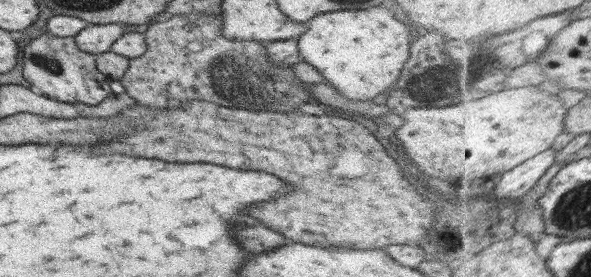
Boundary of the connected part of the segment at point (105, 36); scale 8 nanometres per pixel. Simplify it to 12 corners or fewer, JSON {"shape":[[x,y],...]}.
{"shape":[[86,25],[74,44],[88,56],[109,51],[124,34],[118,25]]}

